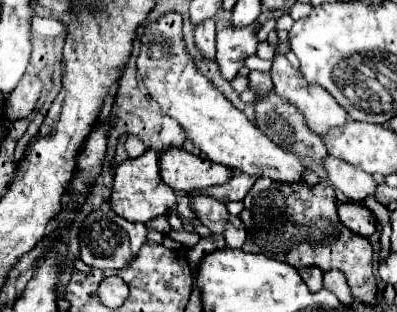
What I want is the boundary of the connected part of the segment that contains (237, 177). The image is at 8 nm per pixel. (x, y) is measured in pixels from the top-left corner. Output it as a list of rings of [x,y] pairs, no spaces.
[[[233,172],[233,180],[229,184],[223,184],[223,186],[217,186],[217,188],[203,188],[201,194],[211,196],[221,204],[239,202],[247,196],[247,192],[251,190],[255,180],[257,180],[255,176],[245,176],[243,172]]]

